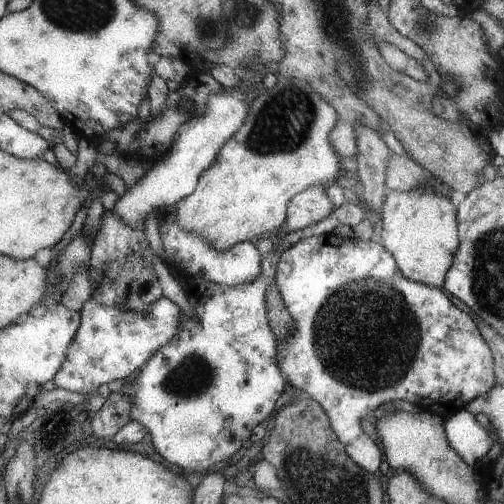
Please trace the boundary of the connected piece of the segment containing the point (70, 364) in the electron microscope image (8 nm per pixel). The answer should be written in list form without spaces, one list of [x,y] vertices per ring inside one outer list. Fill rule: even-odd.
[[[162,296],[154,302],[154,306],[148,313],[139,313],[124,309],[121,305],[109,307],[97,303],[94,299],[88,299],[81,310],[81,324],[77,333],[74,334],[72,342],[69,344],[62,368],[52,377],[56,387],[72,390],[86,394],[86,402],[94,406],[94,411],[99,411],[104,405],[106,399],[98,394],[97,389],[101,384],[126,379],[134,375],[134,370],[141,368],[158,349],[162,349],[172,341],[181,330],[181,310],[178,305]]]

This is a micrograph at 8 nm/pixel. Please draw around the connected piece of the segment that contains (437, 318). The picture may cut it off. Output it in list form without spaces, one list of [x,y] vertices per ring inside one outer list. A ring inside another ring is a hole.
[[[334,233],[306,237],[281,252],[274,284],[280,289],[286,308],[296,324],[293,333],[287,334],[283,339],[277,339],[277,359],[281,367],[281,373],[294,393],[307,395],[321,403],[322,408],[329,415],[329,421],[332,423],[338,438],[345,443],[345,449],[348,451],[350,458],[353,458],[354,462],[357,462],[366,470],[370,470],[370,472],[378,470],[380,462],[382,462],[382,450],[378,447],[378,442],[366,435],[360,425],[368,412],[374,412],[374,409],[386,401],[408,401],[422,407],[424,412],[430,411],[445,418],[464,409],[475,398],[488,393],[497,382],[496,362],[492,362],[492,348],[485,341],[485,337],[477,327],[473,315],[455,306],[440,287],[406,278],[397,265],[394,255],[390,254],[390,251],[386,250],[380,242],[364,241],[353,236],[339,237]]]

